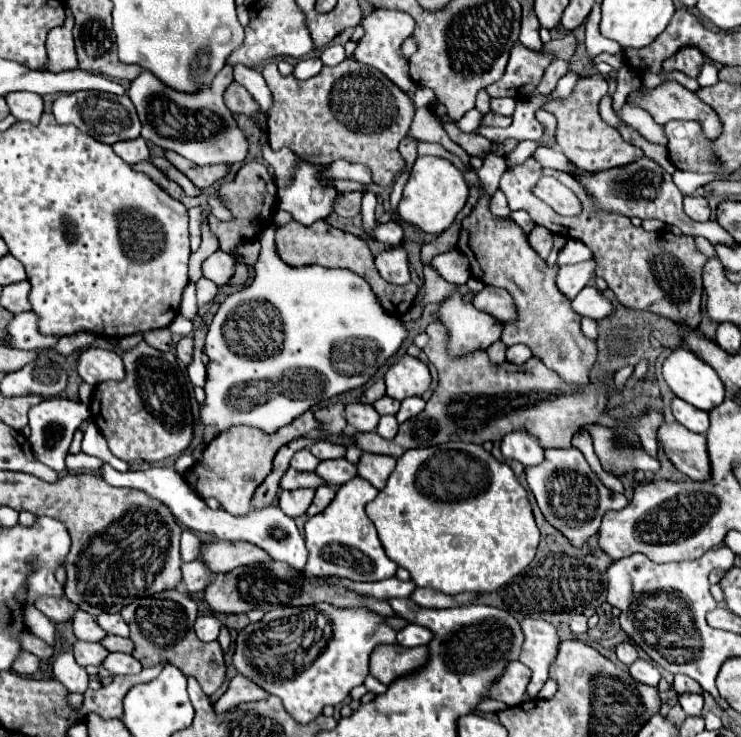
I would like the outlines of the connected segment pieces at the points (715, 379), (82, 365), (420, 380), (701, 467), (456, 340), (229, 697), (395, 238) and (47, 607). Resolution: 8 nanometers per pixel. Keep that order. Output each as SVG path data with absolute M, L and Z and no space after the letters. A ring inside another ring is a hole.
M676 349L666 357L662 375L676 397L702 411L724 401L724 385L716 371L688 349Z
M88 347L80 353L78 373L86 383L98 385L108 379L120 381L124 377L124 365L118 353L100 347Z
M410 355L398 359L384 375L386 393L392 399L406 399L414 395L422 395L430 387L430 371L428 367Z
M662 423L658 429L658 443L670 461L692 481L704 483L712 477L706 435L692 433L680 423Z
M452 295L440 305L440 319L450 333L450 355L486 349L500 339L502 323L484 311L474 309L472 303L464 303L462 295Z
M236 675L226 693L214 703L214 711L216 713L226 713L234 707L238 707L240 703L248 703L248 701L260 701L260 699L266 699L268 693L262 691L260 687L256 687L256 683L252 683L250 679L244 679L242 675Z
M376 221L372 233L374 233L374 237L376 237L378 241L382 241L382 243L386 243L386 245L396 245L396 243L400 243L400 241L402 241L402 235L404 235L402 227L400 227L398 223L394 223L394 221L388 221L388 223L378 223L378 221Z
M40 597L36 601L36 609L42 611L52 623L66 623L78 611L78 605L66 597Z

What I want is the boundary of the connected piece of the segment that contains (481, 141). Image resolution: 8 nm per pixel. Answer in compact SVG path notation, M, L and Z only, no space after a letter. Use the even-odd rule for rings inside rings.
M442 123L442 127L446 129L446 133L450 135L450 139L454 143L464 147L466 153L478 155L478 157L486 157L490 153L490 141L486 137L476 135L476 133L462 133L462 131L458 131L456 125L450 125L450 123Z

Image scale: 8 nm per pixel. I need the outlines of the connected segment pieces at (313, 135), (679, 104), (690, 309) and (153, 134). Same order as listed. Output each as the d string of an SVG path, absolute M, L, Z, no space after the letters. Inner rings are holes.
M344 59L336 67L322 67L322 71L306 81L296 81L292 75L282 77L276 71L276 63L266 63L262 71L272 95L274 105L268 111L268 141L274 151L288 147L296 155L312 163L332 163L344 159L348 163L362 163L372 173L372 183L378 187L388 187L394 183L396 173L404 169L404 159L398 153L398 143L408 135L410 123L414 119L412 99L396 87L384 73L374 67L366 67L356 59Z
M664 81L654 89L634 89L626 101L636 107L644 107L656 123L668 123L672 119L696 119L702 123L708 139L716 139L720 133L720 121L716 113L696 99L692 91L676 81Z
M532 157L526 159L522 165L506 169L506 173L500 179L500 189L504 191L508 207L512 211L524 209L530 213L536 225L544 225L554 235L572 237L586 243L598 259L596 275L608 283L608 287L614 291L616 299L624 307L652 311L672 321L684 321L690 327L698 327L700 303L702 303L702 267L708 261L708 257L696 249L692 237L686 235L676 237L668 229L658 233L648 233L642 227L634 227L630 219L624 215L604 213L604 211L594 213L588 207L588 197L584 189L568 173L556 169L544 169ZM544 175L552 175L576 191L576 197L582 203L580 215L562 217L554 209L548 209L548 205L532 193L534 185Z
M226 65L208 87L202 87L196 93L182 93L164 85L154 73L142 71L128 91L142 121L142 137L162 149L180 153L196 165L242 163L248 153L248 143L222 101L222 95L232 81L232 67Z

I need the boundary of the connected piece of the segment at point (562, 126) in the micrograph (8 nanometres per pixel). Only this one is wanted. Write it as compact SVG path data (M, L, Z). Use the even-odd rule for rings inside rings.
M592 75L580 79L568 99L550 101L544 105L544 109L558 119L558 127L556 127L558 149L580 169L598 171L608 167L620 167L624 163L632 163L632 159L638 159L642 155L638 147L626 143L614 127L604 125L604 121L600 119L598 103L606 93L608 93L606 79L602 75Z

